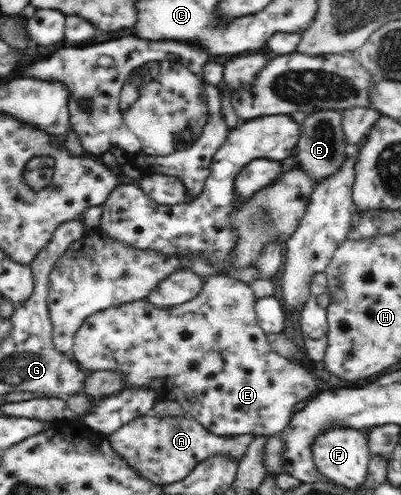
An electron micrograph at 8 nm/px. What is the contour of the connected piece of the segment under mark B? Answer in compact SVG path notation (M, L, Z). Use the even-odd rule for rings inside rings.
M324 110L308 114L304 122L299 125L299 130L300 137L295 147L293 161L298 163L302 170L306 170L313 181L321 182L326 177L334 175L348 153L355 149L343 140L341 111Z

